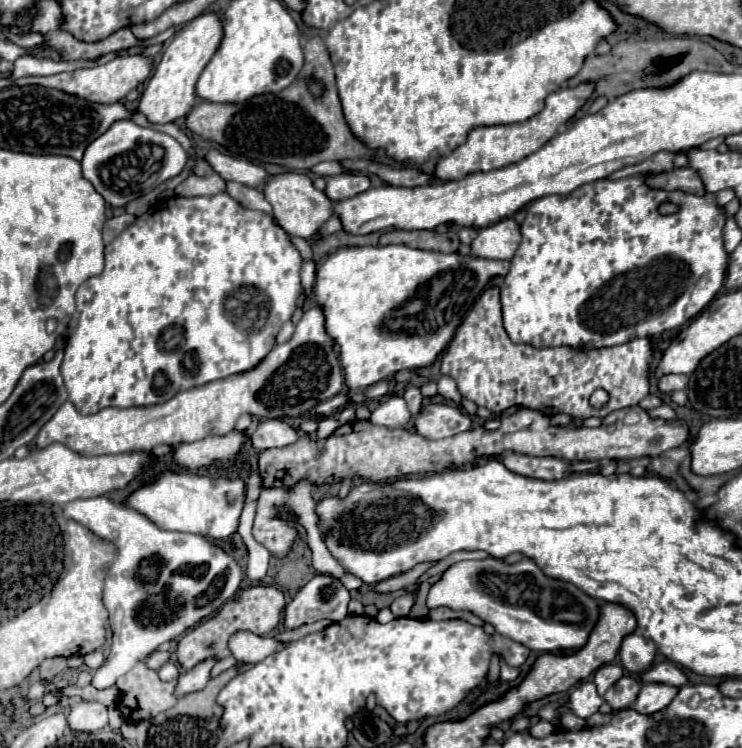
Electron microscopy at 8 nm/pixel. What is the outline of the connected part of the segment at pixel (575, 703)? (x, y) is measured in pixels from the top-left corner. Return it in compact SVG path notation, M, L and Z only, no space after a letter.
M584 681L570 693L570 701L568 701L566 707L560 709L560 713L564 713L564 709L570 709L578 717L586 719L592 713L596 713L602 703L604 703L604 699L598 695L596 685L592 681Z

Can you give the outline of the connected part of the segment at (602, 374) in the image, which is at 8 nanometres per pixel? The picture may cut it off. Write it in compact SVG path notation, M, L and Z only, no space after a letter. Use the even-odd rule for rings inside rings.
M488 287L444 351L440 371L454 377L464 399L474 401L478 407L488 407L496 415L516 405L536 409L548 417L568 413L576 419L588 419L594 415L606 417L616 409L638 405L638 401L644 399L650 389L650 361L650 339L632 339L624 345L590 351L576 351L570 347L536 349L530 345L514 345L502 327L498 287ZM596 389L604 389L610 395L608 403L600 409L594 409L588 403L588 397Z

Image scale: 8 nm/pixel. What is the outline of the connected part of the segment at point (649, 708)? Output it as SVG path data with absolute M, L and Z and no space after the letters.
M646 683L642 685L640 693L638 693L638 699L634 703L634 709L638 713L656 713L664 707L670 705L670 701L676 697L678 693L678 687L674 685L662 685L662 683Z

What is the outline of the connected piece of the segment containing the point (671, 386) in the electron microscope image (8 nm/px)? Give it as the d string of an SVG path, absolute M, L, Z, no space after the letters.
M664 375L658 381L658 389L666 395L672 395L674 391L682 391L688 385L688 377L686 375Z

